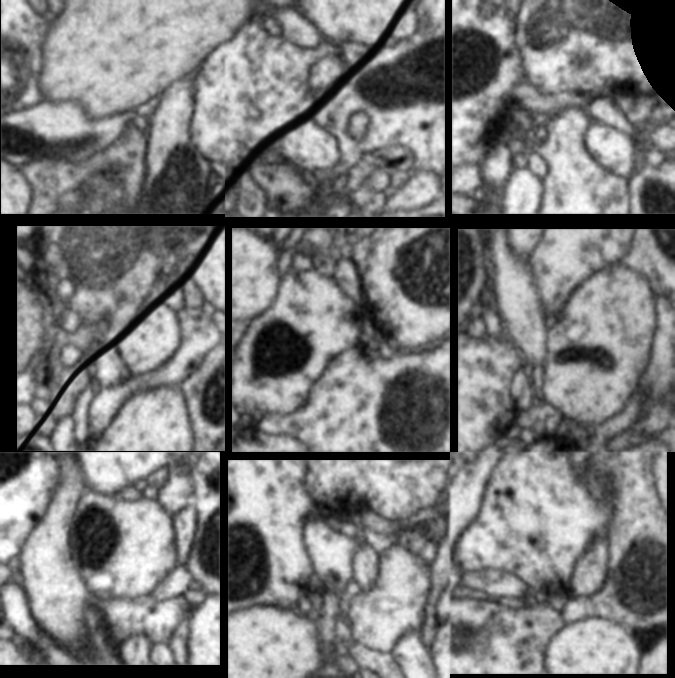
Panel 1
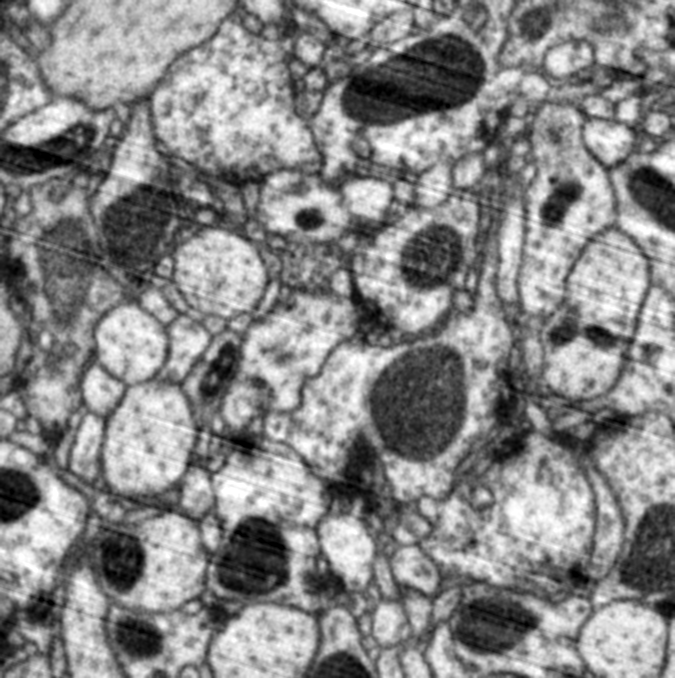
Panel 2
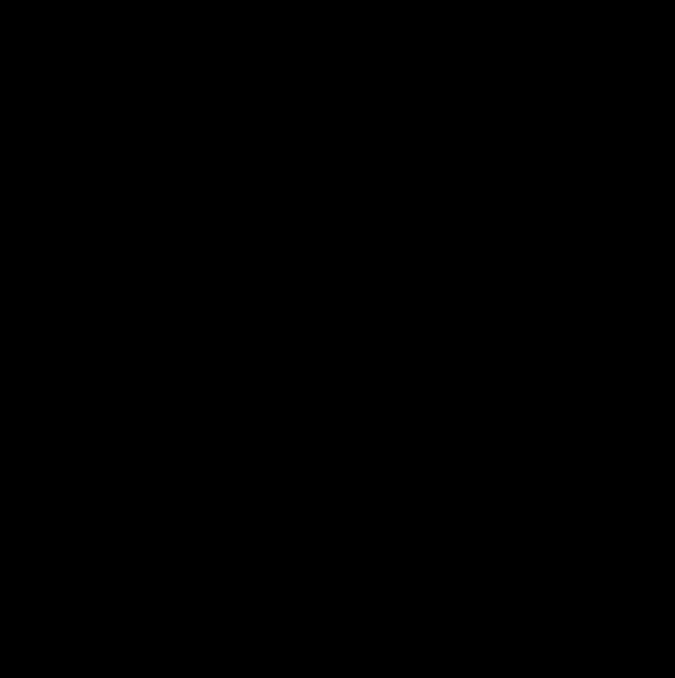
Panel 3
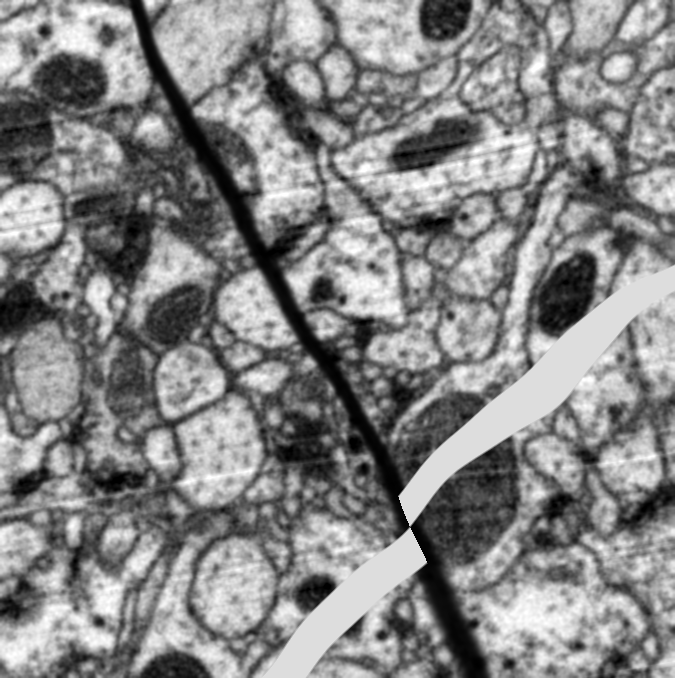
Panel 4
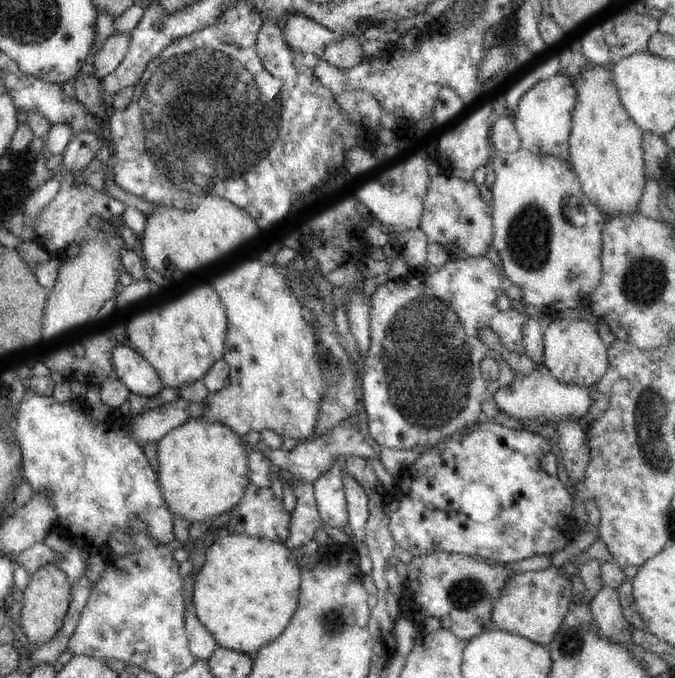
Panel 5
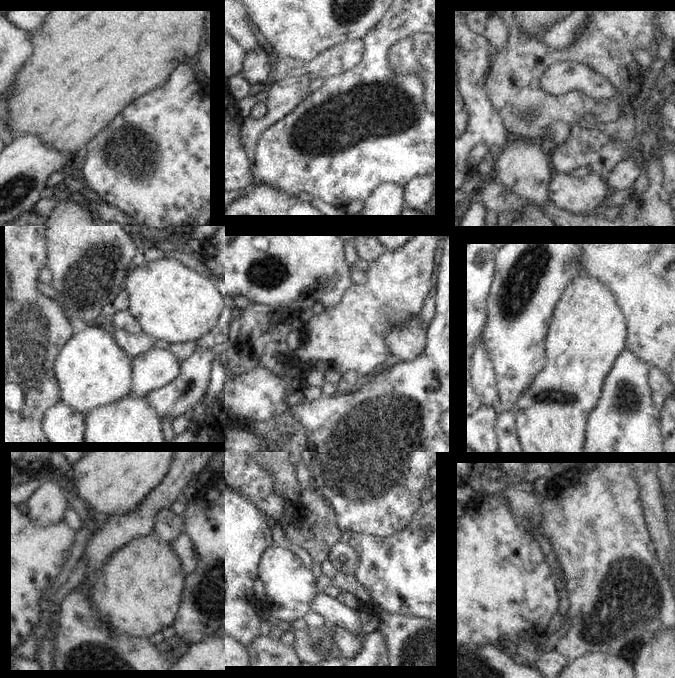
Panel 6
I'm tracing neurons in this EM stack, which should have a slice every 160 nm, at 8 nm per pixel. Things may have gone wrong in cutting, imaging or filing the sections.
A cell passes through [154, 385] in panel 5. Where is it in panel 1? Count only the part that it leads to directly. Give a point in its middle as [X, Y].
[109, 370]

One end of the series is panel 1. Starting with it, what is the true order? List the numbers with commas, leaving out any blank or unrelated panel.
1, 2, 6, 4, 5

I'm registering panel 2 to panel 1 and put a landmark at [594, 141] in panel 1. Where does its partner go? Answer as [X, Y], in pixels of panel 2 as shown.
[580, 136]

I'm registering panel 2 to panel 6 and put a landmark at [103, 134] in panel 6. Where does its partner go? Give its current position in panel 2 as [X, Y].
[163, 82]

